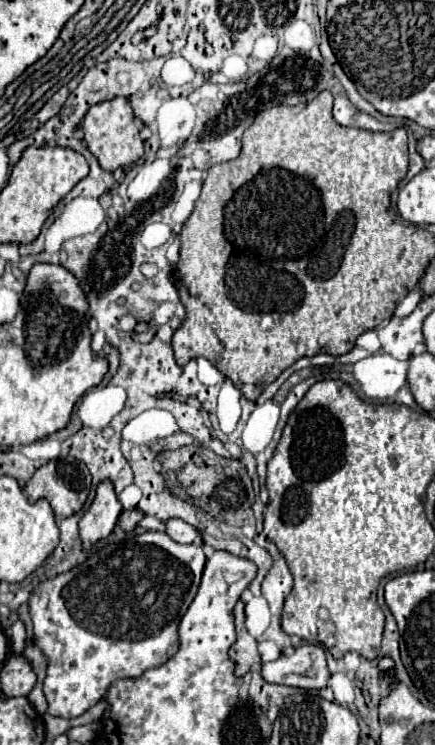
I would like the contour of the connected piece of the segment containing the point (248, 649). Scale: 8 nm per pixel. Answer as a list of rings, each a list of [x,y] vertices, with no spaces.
[[[243,600],[235,604],[235,626],[237,626],[237,642],[229,648],[229,660],[235,664],[235,676],[245,676],[253,664],[259,664],[259,652],[257,652],[257,640],[245,628]]]

